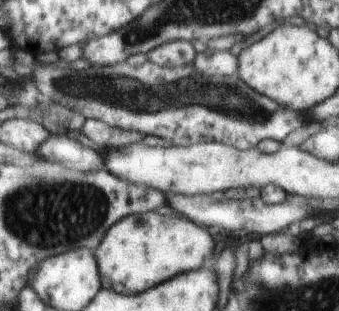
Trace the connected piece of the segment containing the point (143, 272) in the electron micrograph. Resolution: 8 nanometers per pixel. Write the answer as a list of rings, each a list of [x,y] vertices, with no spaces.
[[[148,212],[129,215],[129,218],[113,225],[95,252],[103,288],[135,295],[168,281],[173,274],[177,276],[181,272],[200,269],[203,258],[207,258],[211,250],[213,240],[199,225],[195,226],[190,220],[181,220],[178,216]]]

